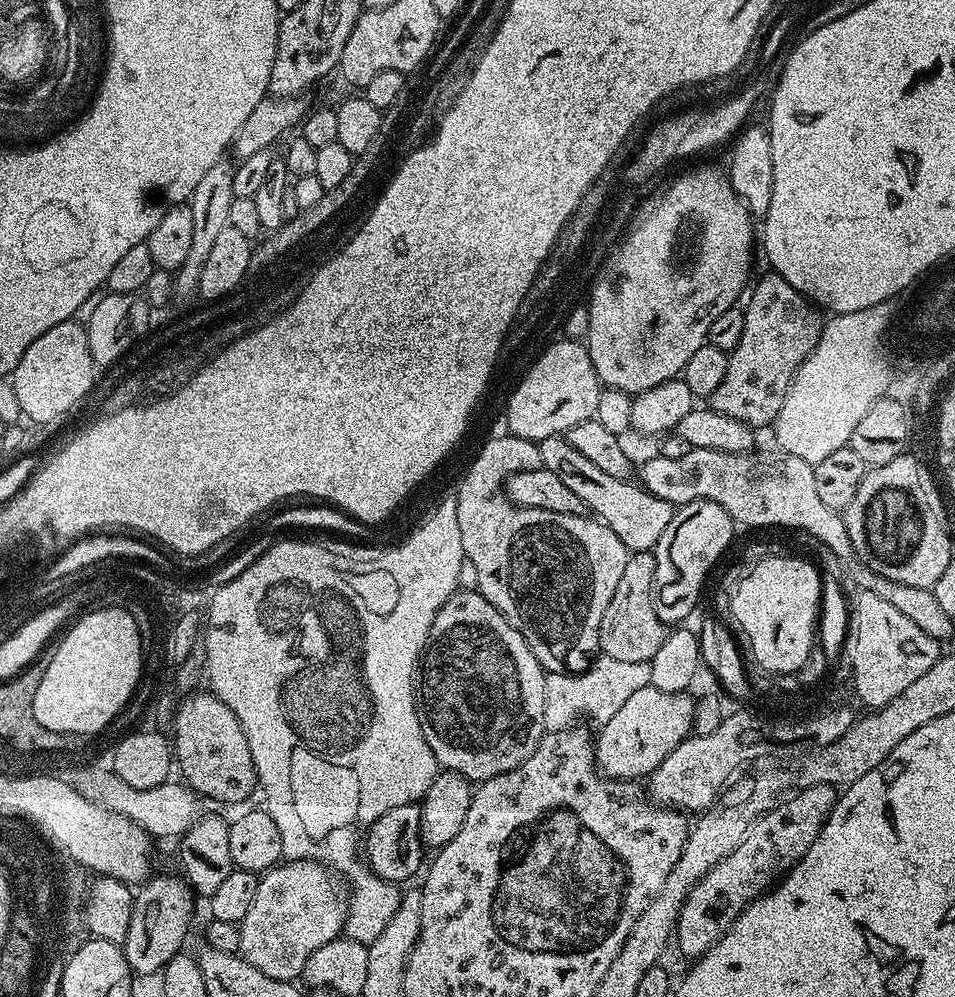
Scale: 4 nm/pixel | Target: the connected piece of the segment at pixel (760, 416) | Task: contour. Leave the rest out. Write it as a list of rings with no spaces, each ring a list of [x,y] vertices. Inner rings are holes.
[[[776,272],[766,274],[756,284],[756,293],[744,308],[744,329],[738,346],[728,357],[726,378],[710,397],[710,407],[716,412],[748,425],[753,430],[775,421],[788,393],[788,387],[800,363],[812,353],[820,337],[821,313],[786,278]]]

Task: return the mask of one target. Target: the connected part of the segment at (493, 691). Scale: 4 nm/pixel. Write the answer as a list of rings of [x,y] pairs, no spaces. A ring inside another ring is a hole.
[[[456,591],[438,610],[438,614],[430,626],[428,641],[425,642],[423,653],[418,661],[418,683],[415,685],[418,722],[422,726],[422,734],[434,754],[437,765],[449,772],[462,774],[467,780],[483,782],[498,774],[506,774],[517,768],[522,762],[526,762],[526,758],[530,758],[530,754],[534,754],[534,750],[540,744],[540,739],[546,734],[543,724],[544,675],[544,669],[540,667],[538,658],[534,658],[534,654],[528,643],[522,638],[522,634],[518,634],[518,630],[514,630],[514,626],[510,626],[510,622],[505,616],[480,591]]]

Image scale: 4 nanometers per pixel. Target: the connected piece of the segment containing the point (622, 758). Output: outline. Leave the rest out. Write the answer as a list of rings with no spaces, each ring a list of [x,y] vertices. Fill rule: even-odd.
[[[654,687],[637,690],[614,714],[609,721],[602,724],[599,729],[600,737],[594,740],[596,749],[596,766],[603,775],[625,782],[636,782],[641,778],[651,776],[652,771],[674,750],[682,741],[687,740],[692,732],[692,719],[694,718],[694,700],[688,692],[663,692]]]

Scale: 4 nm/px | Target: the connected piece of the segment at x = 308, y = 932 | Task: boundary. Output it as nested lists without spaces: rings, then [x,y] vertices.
[[[289,860],[281,862],[275,868],[269,868],[260,876],[258,894],[254,894],[254,903],[246,918],[240,921],[239,955],[243,956],[250,966],[262,970],[275,980],[295,981],[303,973],[306,958],[318,950],[318,946],[326,946],[326,942],[337,939],[341,935],[348,917],[348,898],[350,889],[343,876],[319,864],[317,860]]]

